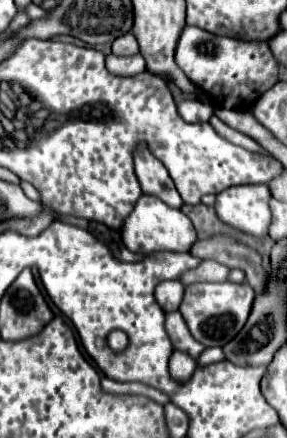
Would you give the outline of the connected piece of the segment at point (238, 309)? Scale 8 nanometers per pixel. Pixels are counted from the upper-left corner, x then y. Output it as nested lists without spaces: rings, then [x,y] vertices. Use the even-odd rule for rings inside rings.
[[[192,283],[184,291],[184,301],[180,305],[180,313],[196,341],[200,341],[206,347],[224,347],[228,341],[232,341],[238,331],[244,327],[250,307],[254,301],[254,291],[246,283]]]

